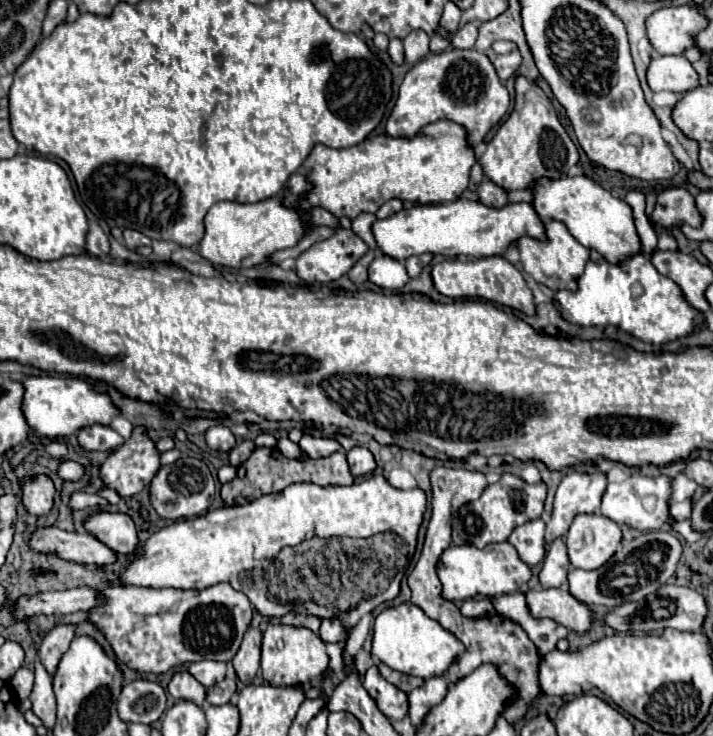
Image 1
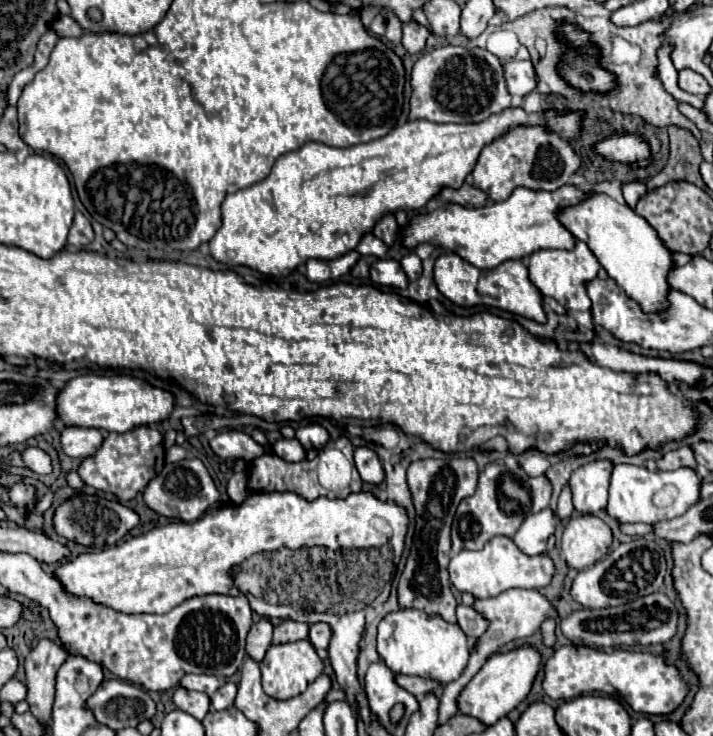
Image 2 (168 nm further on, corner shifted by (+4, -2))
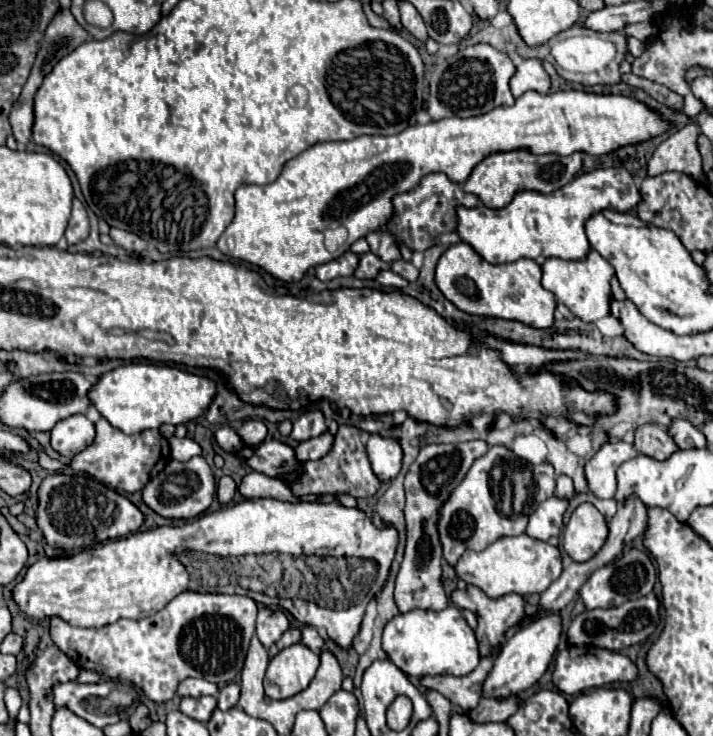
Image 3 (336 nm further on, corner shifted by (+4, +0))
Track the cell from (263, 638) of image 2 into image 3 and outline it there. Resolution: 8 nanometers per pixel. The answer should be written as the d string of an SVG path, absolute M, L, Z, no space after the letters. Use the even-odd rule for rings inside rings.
M266 606L260 608L258 620L256 620L256 634L266 648L270 648L274 642L278 642L280 636L288 628L290 628L290 622L282 610L266 608Z

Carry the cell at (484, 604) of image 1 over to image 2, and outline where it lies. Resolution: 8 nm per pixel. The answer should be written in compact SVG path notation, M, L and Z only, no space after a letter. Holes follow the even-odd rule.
M460 604L456 608L456 616L458 616L458 626L472 640L480 638L488 630L488 626L490 626L490 622L476 608L472 608L472 606Z

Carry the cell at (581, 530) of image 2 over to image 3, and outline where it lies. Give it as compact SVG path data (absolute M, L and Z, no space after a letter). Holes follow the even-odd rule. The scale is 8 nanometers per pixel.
M584 502L570 514L562 546L574 562L586 562L604 546L606 538L606 518L590 502Z

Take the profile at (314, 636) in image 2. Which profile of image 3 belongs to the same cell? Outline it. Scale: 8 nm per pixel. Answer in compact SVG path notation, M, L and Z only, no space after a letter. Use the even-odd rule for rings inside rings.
M304 626L302 628L302 644L308 646L312 652L320 652L324 646L324 640L320 638L320 634L314 626Z

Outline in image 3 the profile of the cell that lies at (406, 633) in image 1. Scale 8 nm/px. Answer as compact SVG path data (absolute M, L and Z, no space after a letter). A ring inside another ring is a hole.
M448 606L440 612L434 610L410 610L406 614L394 616L382 636L382 648L388 658L408 676L436 676L436 674L452 674L466 676L470 674L478 662L478 642L474 630L464 620L462 612L456 606Z

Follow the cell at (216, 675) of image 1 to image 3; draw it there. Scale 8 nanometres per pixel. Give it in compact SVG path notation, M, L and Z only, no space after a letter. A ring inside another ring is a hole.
M186 678L178 686L178 696L180 698L200 698L200 696L218 696L218 686L212 682L206 682L204 678Z

